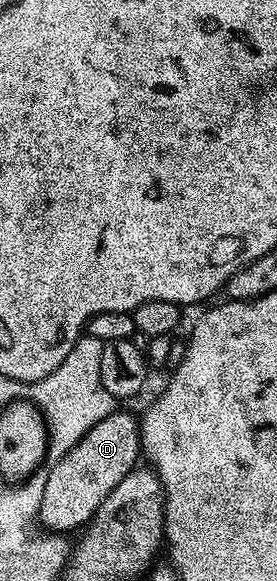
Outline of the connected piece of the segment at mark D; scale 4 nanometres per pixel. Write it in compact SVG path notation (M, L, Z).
M117 412L106 416L106 420L98 420L70 452L51 463L52 470L46 473L46 488L42 488L39 525L49 532L79 531L87 526L102 500L136 469L141 454L140 423L135 413Z

